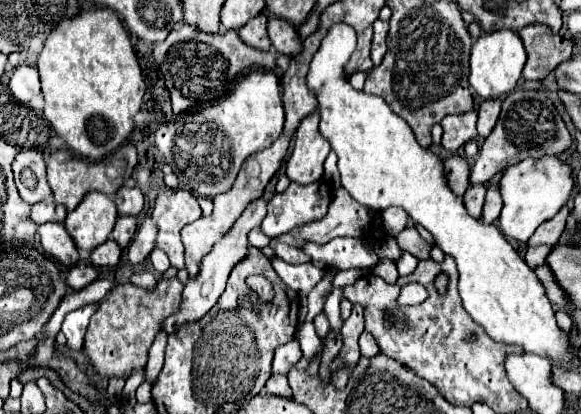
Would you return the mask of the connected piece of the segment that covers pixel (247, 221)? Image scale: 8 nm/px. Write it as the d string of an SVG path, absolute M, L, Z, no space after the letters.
M259 197L257 201L251 201L249 207L243 211L243 215L241 215L233 225L233 229L223 237L223 241L215 243L213 251L203 257L201 267L199 267L199 275L197 275L195 279L189 279L187 285L185 285L185 289L183 289L183 303L181 303L179 311L177 311L175 315L167 317L167 319L161 323L161 329L167 331L167 335L175 333L175 331L179 329L179 325L203 317L203 315L211 309L211 305L215 305L215 301L219 299L219 295L221 295L223 289L225 289L225 283L227 283L227 277L229 277L233 265L239 263L239 261L245 257L245 251L247 251L249 245L248 233L261 225L263 217L265 217L265 211L267 211L267 203L265 203L263 197Z

